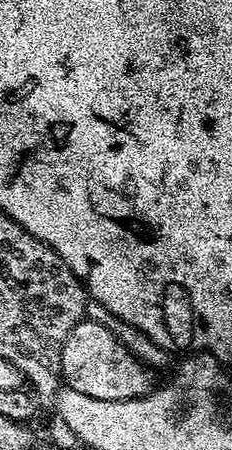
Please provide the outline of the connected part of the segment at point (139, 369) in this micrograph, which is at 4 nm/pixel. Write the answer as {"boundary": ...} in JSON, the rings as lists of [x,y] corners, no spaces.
{"boundary":[[[86,318],[76,324],[63,346],[61,377],[72,392],[104,401],[125,401],[145,396],[155,386],[154,372],[144,361],[130,351],[106,323]]]}

